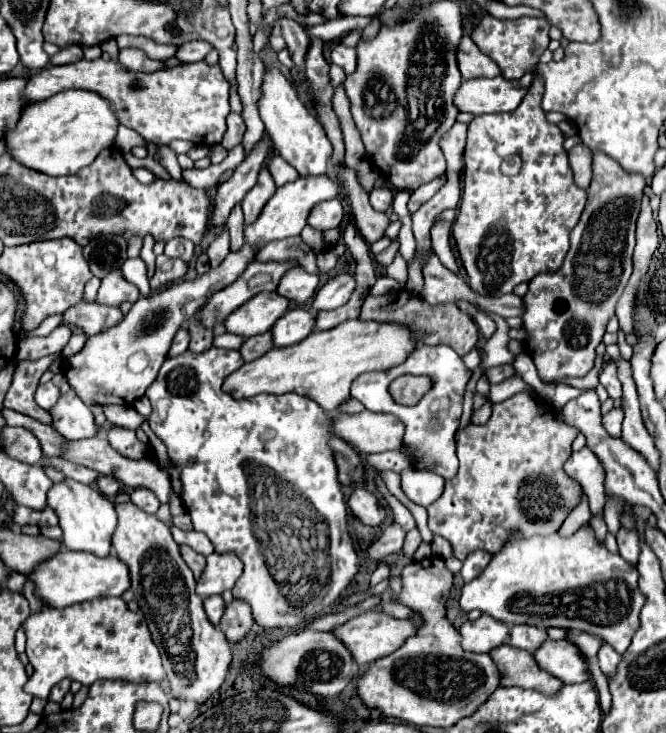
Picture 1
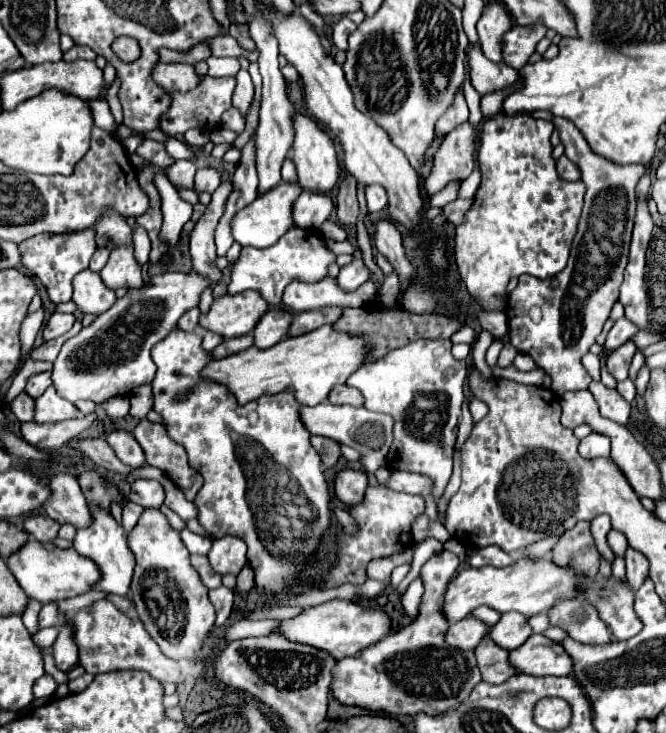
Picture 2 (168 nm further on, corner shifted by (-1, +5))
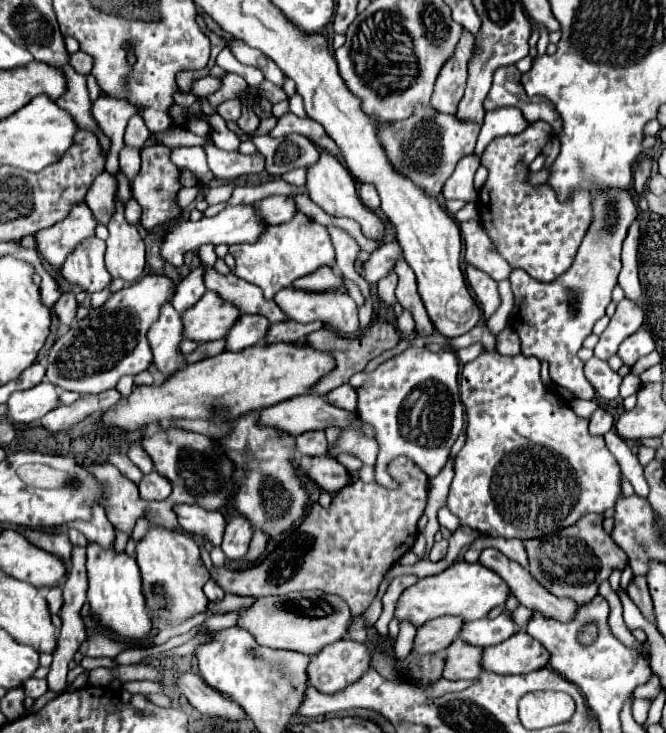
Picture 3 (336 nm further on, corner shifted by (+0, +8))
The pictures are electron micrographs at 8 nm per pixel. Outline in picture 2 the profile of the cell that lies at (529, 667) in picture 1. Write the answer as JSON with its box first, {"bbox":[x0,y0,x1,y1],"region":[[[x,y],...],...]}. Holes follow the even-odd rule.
{"bbox":[475,637,517,685],"region":[[[485,637],[475,647],[475,657],[477,657],[477,667],[481,669],[483,681],[487,681],[491,685],[499,685],[501,681],[507,681],[507,677],[517,673],[509,665],[507,651],[501,649],[499,645],[493,645],[493,641],[489,641],[489,637]]]}

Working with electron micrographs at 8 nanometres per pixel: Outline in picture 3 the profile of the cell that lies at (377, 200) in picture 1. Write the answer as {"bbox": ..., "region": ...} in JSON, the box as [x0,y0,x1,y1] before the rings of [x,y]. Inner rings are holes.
{"bbox":[358,184,380,210],"region":[[[362,184],[358,196],[360,196],[360,200],[362,200],[362,204],[364,204],[366,208],[370,208],[370,210],[378,210],[378,206],[380,206],[380,198],[378,198],[378,192],[376,192],[376,188],[374,188],[372,184]]]}

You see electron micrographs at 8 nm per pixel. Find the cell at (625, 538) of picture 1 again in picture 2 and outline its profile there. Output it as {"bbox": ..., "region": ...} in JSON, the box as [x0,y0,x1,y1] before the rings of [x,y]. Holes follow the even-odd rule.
{"bbox":[625,549,649,591],"region":[[[627,549],[625,561],[627,561],[629,587],[635,591],[635,589],[639,589],[643,585],[643,581],[649,575],[649,561],[645,561],[645,557],[641,557],[641,553],[637,553],[635,549]]]}

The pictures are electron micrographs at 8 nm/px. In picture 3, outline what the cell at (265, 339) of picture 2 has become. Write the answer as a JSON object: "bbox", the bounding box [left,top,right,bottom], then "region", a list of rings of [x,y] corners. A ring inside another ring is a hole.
{"bbox":[226,314,270,352],"region":[[[242,314],[226,336],[226,350],[240,352],[248,346],[264,342],[270,322],[256,314]]]}

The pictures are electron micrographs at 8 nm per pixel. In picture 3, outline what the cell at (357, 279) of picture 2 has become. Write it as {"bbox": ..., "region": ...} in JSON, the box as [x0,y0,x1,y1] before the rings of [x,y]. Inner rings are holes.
{"bbox":[360,242,402,284],"region":[[[390,242],[390,244],[380,244],[372,254],[370,258],[362,264],[360,268],[360,276],[364,280],[368,280],[370,284],[378,282],[380,278],[384,278],[392,268],[394,268],[394,262],[402,256],[402,250],[398,246],[398,242]]]}

